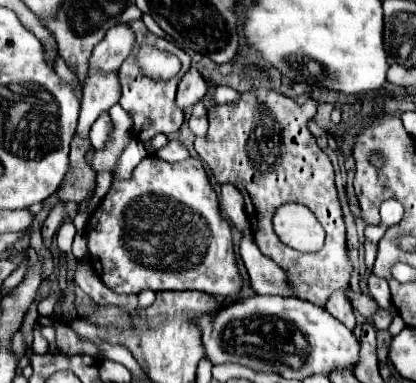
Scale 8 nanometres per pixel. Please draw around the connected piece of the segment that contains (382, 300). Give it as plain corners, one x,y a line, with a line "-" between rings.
370,267
370,277
368,277
368,289
370,289
372,299
376,299
380,307
386,307
386,309
392,311
392,315
396,315
396,309
394,309
394,305
392,305
392,301
390,301
388,283
386,283
386,279
376,277
376,275
372,273
372,267

